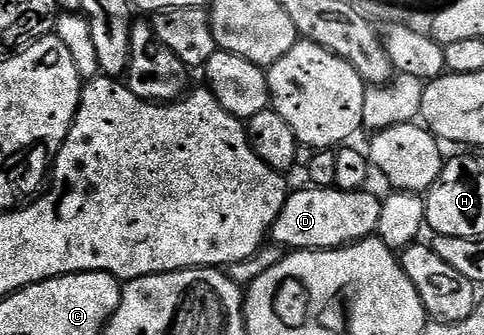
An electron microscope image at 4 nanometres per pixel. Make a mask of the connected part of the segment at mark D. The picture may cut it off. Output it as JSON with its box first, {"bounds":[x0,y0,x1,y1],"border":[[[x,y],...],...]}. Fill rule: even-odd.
{"bounds":[271,186,381,252],"border":[[[310,186],[308,190],[286,194],[285,204],[271,232],[276,246],[290,252],[332,251],[334,247],[348,247],[350,243],[376,236],[381,199],[373,196],[369,189],[339,191]]]}

